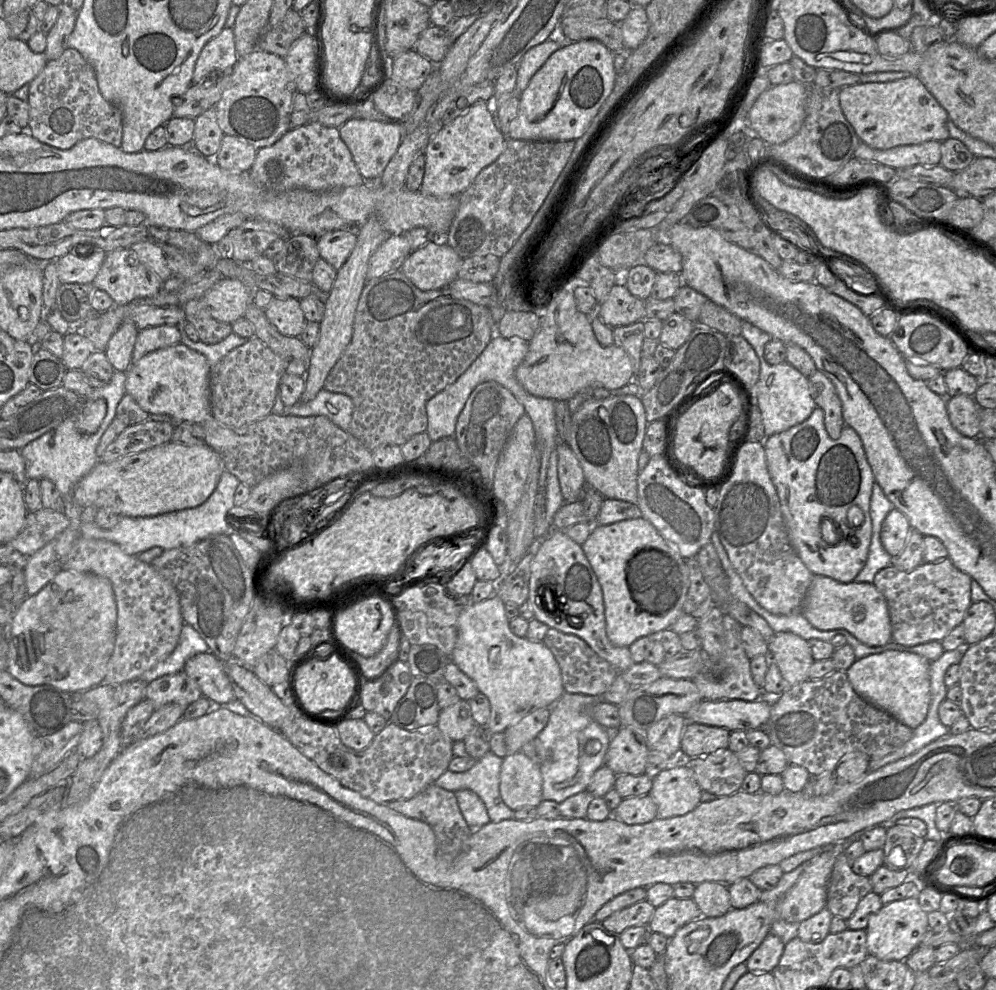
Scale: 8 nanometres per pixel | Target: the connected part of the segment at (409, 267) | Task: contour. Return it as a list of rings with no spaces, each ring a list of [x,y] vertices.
[[[435,239],[413,251],[401,271],[418,289],[439,290],[458,278],[462,261],[443,240]]]

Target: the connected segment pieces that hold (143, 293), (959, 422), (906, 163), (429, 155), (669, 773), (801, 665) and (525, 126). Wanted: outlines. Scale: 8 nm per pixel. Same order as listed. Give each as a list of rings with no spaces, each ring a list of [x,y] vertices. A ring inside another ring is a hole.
[[[130,248],[116,249],[106,253],[105,259],[92,284],[95,289],[105,291],[113,300],[114,305],[125,305],[135,299],[151,297],[162,290],[164,282],[147,266],[142,264],[137,254]]]
[[[958,395],[946,399],[948,416],[953,427],[962,435],[979,438],[980,407],[972,396]]]
[[[929,140],[915,145],[901,145],[881,150],[860,141],[854,157],[877,161],[896,171],[915,165],[935,166],[941,160],[941,142]]]
[[[478,100],[450,123],[435,128],[424,148],[425,173],[420,192],[427,196],[445,197],[460,195],[477,175],[492,164],[505,149],[505,136],[492,120],[491,104]]]
[[[672,763],[653,778],[649,795],[657,806],[658,818],[685,815],[701,803],[702,789],[695,780],[693,771],[684,763]]]
[[[778,632],[769,640],[769,657],[789,686],[808,680],[814,659],[809,643],[791,632]]]
[[[596,40],[565,43],[548,57],[519,95],[518,114],[510,123],[507,138],[527,141],[578,139],[611,93],[615,77],[613,53],[602,43]]]

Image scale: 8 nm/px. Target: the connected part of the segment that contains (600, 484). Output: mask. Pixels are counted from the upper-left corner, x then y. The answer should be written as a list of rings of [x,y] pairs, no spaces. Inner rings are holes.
[[[633,395],[610,396],[605,399],[588,399],[571,416],[567,444],[582,467],[586,484],[599,491],[604,498],[638,504],[638,458],[648,426],[646,411],[641,399]]]

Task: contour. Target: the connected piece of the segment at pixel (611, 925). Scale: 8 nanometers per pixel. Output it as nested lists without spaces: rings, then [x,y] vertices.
[[[643,900],[613,913],[601,923],[605,929],[619,935],[629,927],[648,926],[655,908],[650,902]]]

